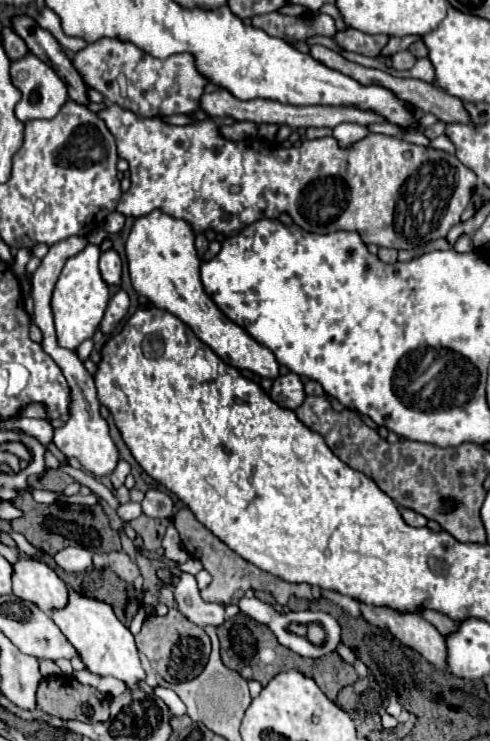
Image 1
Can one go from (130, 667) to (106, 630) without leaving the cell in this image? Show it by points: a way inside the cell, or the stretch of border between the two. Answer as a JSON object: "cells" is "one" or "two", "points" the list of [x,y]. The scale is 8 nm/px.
{"cells":"one","points":[[117,649]]}

